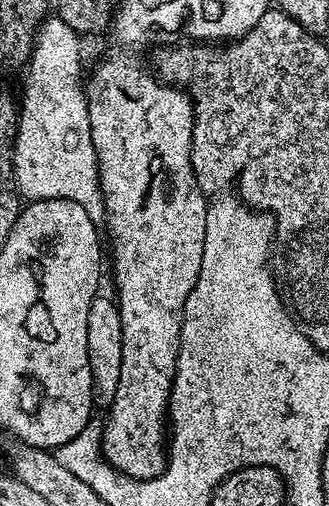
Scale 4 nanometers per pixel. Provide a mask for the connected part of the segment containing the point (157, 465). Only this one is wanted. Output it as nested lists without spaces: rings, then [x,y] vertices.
[[[112,56],[104,60],[86,80],[88,113],[90,114],[90,138],[94,142],[94,154],[98,162],[100,175],[99,195],[104,195],[104,216],[108,219],[108,236],[112,239],[112,265],[110,271],[114,277],[114,296],[120,305],[122,318],[122,375],[118,378],[118,394],[106,410],[108,421],[103,421],[100,448],[104,451],[104,461],[114,470],[126,474],[135,480],[153,480],[164,473],[166,463],[166,421],[168,419],[168,399],[172,393],[172,383],[176,373],[176,359],[180,353],[180,331],[184,321],[186,298],[198,282],[202,270],[202,250],[206,238],[206,214],[209,201],[198,186],[192,169],[192,100],[187,92],[170,84],[161,82],[147,67],[143,68],[132,56]]]

